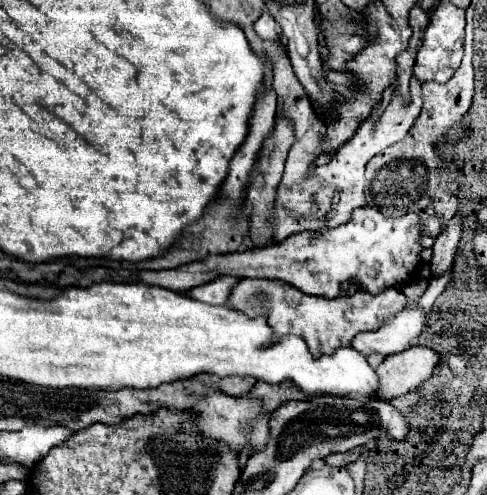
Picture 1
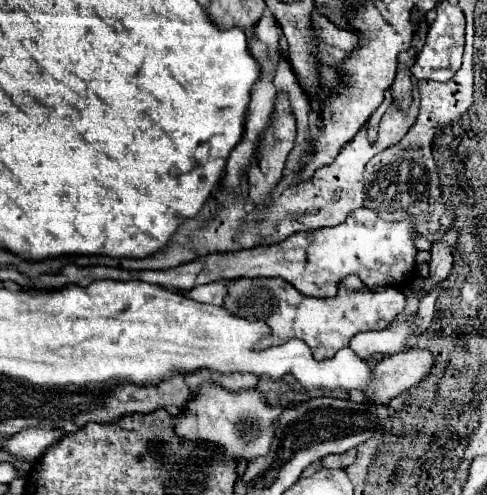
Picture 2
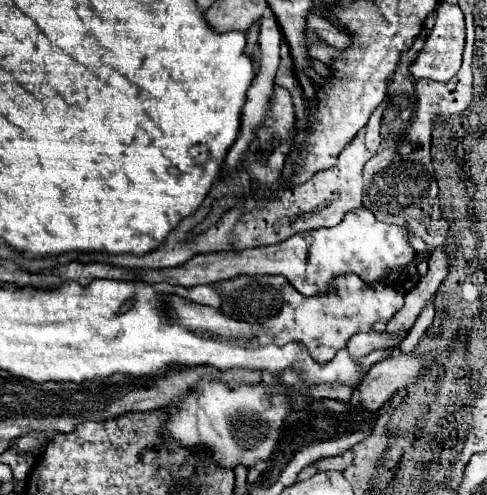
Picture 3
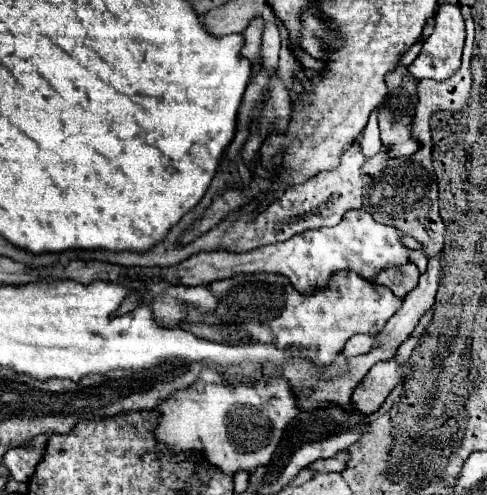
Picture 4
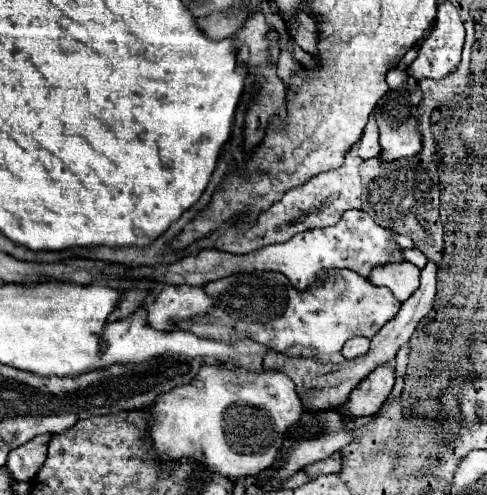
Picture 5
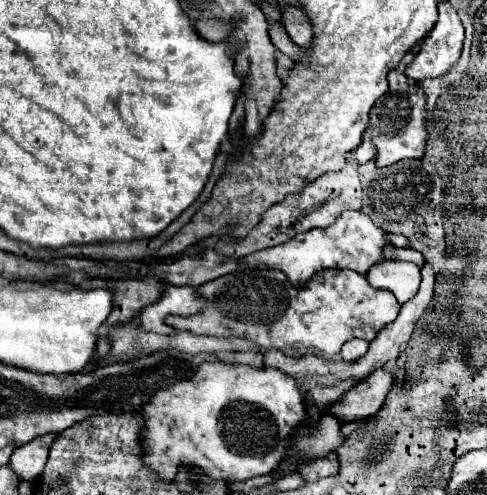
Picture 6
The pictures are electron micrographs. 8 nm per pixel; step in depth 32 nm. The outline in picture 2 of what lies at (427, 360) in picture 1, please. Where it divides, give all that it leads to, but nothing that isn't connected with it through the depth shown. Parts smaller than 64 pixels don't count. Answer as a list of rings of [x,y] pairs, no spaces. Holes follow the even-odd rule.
[[[418,348],[386,356],[372,368],[372,382],[362,394],[374,406],[388,404],[392,398],[408,392],[426,378],[432,364],[434,356],[428,350]]]

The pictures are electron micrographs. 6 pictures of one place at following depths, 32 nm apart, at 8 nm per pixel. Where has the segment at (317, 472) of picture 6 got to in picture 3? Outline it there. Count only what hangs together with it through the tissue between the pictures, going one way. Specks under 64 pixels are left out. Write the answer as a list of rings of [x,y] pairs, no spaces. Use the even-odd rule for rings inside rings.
[[[348,450],[348,452],[342,452],[338,456],[330,456],[328,460],[318,460],[316,468],[322,472],[324,470],[344,470],[350,462],[352,462],[352,452]]]

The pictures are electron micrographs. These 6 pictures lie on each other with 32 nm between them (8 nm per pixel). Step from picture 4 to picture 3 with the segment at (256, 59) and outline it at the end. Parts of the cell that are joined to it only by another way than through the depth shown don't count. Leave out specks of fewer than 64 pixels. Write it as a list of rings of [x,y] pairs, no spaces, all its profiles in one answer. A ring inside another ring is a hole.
[[[256,20],[250,28],[248,28],[248,32],[246,32],[246,48],[244,48],[244,52],[252,58],[254,56],[254,48],[258,46],[258,30],[260,30],[260,20]]]

